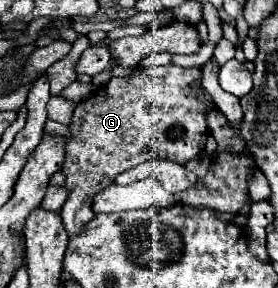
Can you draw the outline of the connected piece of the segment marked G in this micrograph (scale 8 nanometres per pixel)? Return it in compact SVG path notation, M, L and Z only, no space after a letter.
M167 64L161 68L143 68L141 74L111 78L107 86L99 88L91 98L75 106L69 124L71 136L65 138L65 162L61 166L61 172L67 176L65 186L69 190L69 198L61 210L61 218L69 236L79 234L85 222L93 218L91 210L93 196L99 194L103 188L111 186L115 182L113 178L119 176L121 172L147 160L173 160L185 164L187 160L203 152L207 140L207 122L205 122L207 106L205 102L199 102L199 98L191 92L191 84L199 78L201 78L199 68L181 68L175 64Z

